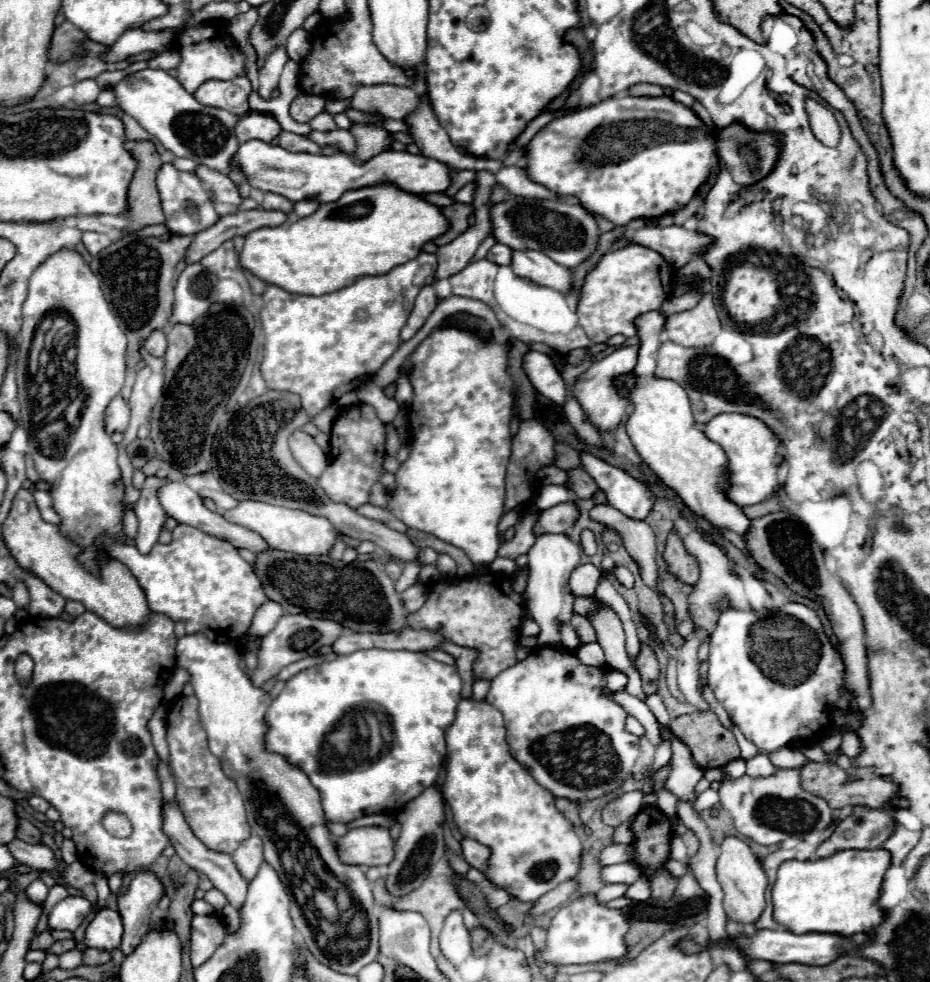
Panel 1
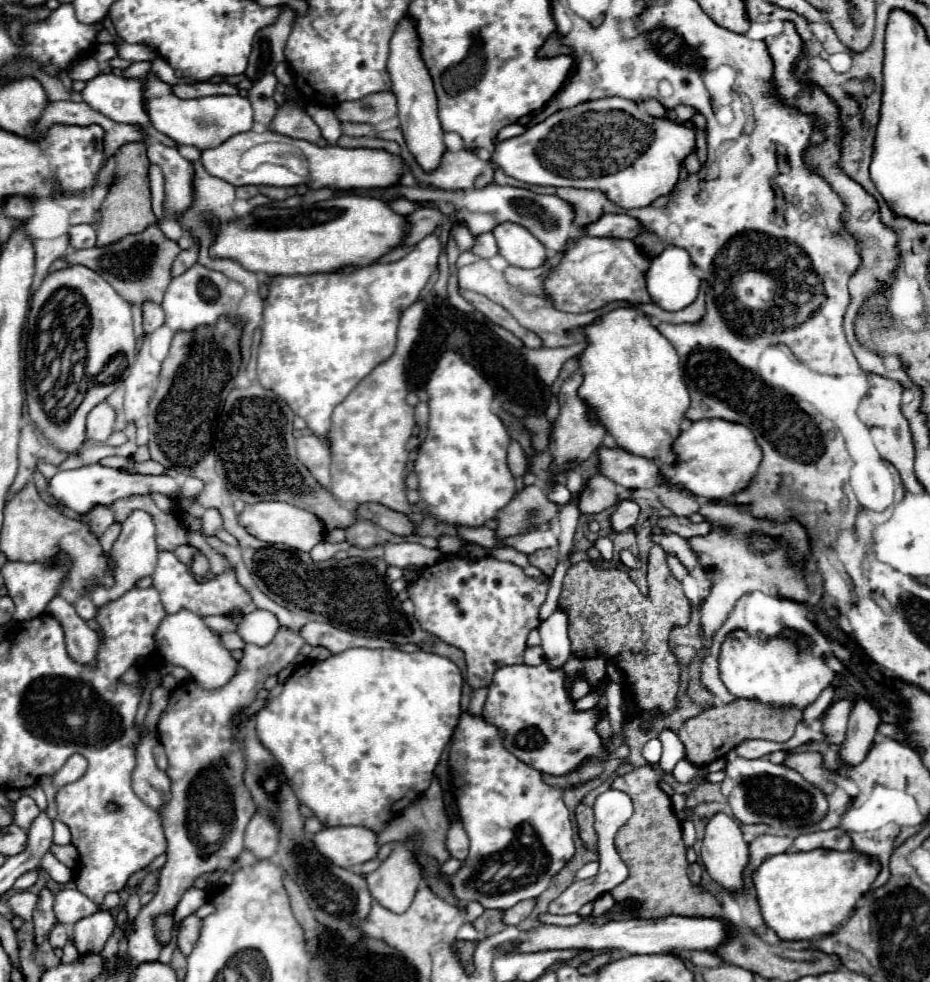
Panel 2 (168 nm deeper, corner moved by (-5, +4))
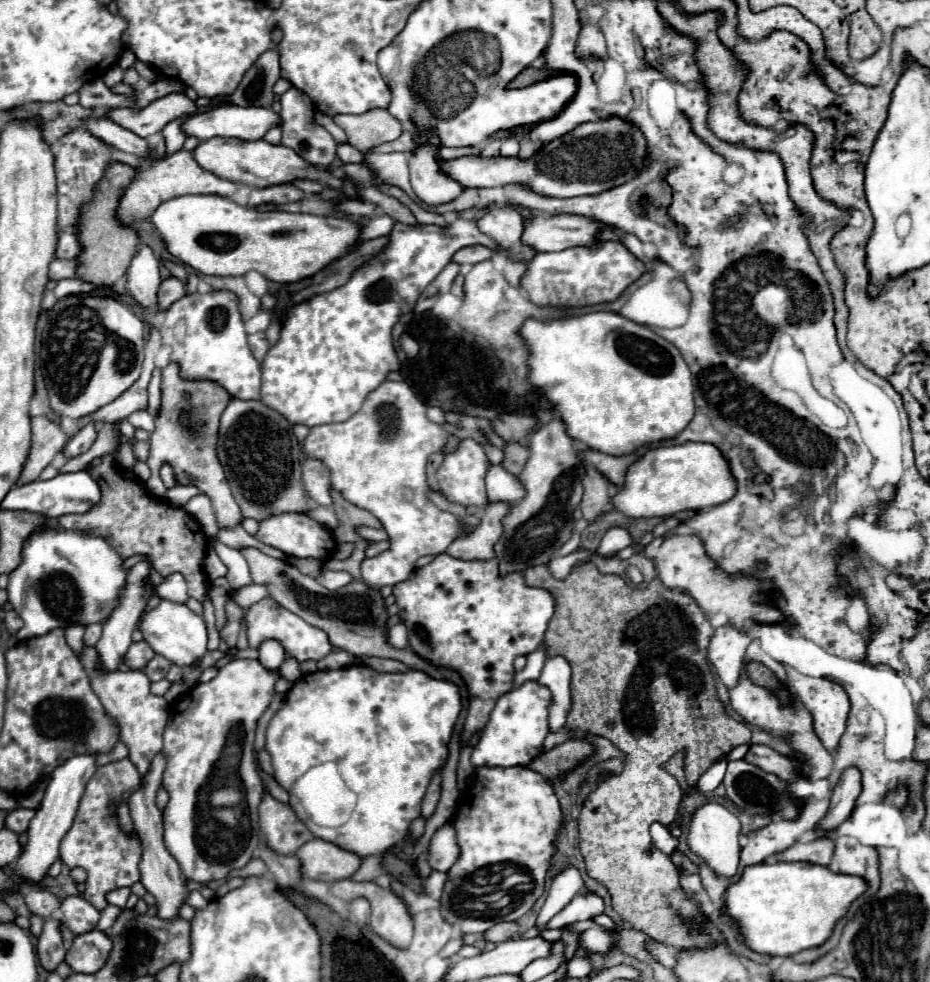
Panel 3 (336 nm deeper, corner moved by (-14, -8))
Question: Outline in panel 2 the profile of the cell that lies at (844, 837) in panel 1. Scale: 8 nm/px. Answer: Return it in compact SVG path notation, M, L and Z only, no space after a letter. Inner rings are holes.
M843 828L803 834L795 840L795 846L801 852L809 852L815 848L827 848L827 850L849 850L849 848L853 848L853 844L849 844L849 834Z

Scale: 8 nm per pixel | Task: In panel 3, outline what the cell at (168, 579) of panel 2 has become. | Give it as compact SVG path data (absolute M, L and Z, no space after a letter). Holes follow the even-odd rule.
M170 574L166 578L166 582L162 582L156 588L156 594L160 598L172 600L172 602L186 602L188 600L188 592L186 592L186 580L182 574Z

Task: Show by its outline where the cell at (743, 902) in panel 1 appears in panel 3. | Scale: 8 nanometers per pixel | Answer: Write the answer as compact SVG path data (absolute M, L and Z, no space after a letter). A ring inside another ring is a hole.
M708 802L696 808L696 812L688 820L688 830L686 830L686 844L690 850L700 856L716 874L720 876L734 876L738 868L738 858L740 858L740 822L738 818L722 804Z

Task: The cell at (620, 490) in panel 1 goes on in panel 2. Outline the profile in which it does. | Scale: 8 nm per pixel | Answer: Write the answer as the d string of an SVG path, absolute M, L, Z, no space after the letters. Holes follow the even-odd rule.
M625 498L619 502L615 514L611 516L611 522L613 522L613 530L615 532L623 532L627 528L633 528L635 522L639 518L639 504L633 502L631 498Z

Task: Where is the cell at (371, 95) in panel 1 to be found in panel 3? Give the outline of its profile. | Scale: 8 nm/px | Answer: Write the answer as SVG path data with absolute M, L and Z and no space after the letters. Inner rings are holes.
M380 108L358 116L338 114L334 116L334 122L346 132L348 142L360 152L368 152L384 142L396 140L404 130L402 122L398 122L388 110Z

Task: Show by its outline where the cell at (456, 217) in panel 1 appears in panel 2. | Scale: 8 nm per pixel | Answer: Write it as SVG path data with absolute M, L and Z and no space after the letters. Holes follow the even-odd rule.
M419 208L417 212L409 214L407 220L411 222L411 234L403 240L401 246L409 246L409 244L417 244L421 242L425 236L435 234L435 228L439 226L439 222L443 220L441 212L437 208Z

